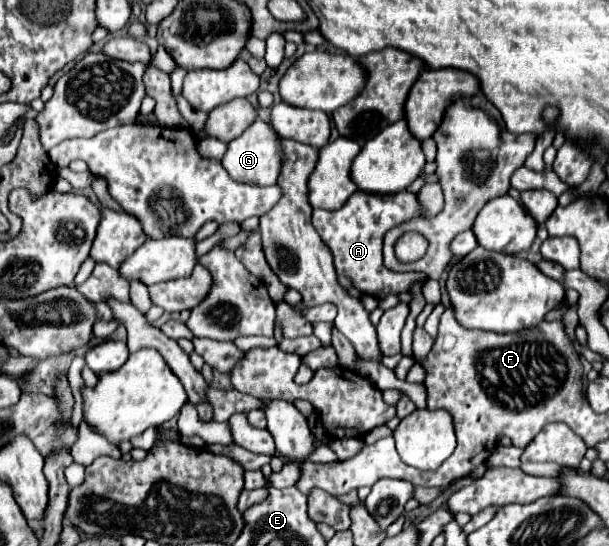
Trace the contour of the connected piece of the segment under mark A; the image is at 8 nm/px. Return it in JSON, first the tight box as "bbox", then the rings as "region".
{"bbox":[313,190,427,298],"region":[[[357,190],[339,210],[313,210],[313,226],[323,238],[323,242],[331,248],[335,256],[337,274],[349,276],[353,280],[353,286],[359,288],[363,294],[385,298],[391,292],[393,294],[409,292],[415,282],[427,280],[423,272],[397,274],[385,268],[381,252],[385,232],[419,216],[421,216],[421,204],[417,200],[417,194],[411,194],[407,190],[397,194],[369,194]]]}

